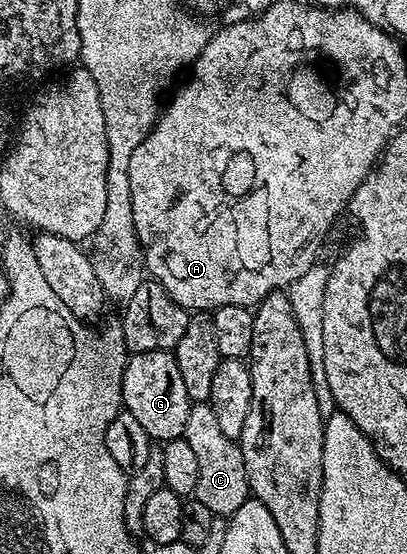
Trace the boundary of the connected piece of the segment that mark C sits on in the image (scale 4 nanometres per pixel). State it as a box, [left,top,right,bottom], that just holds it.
[182,403,250,517]

